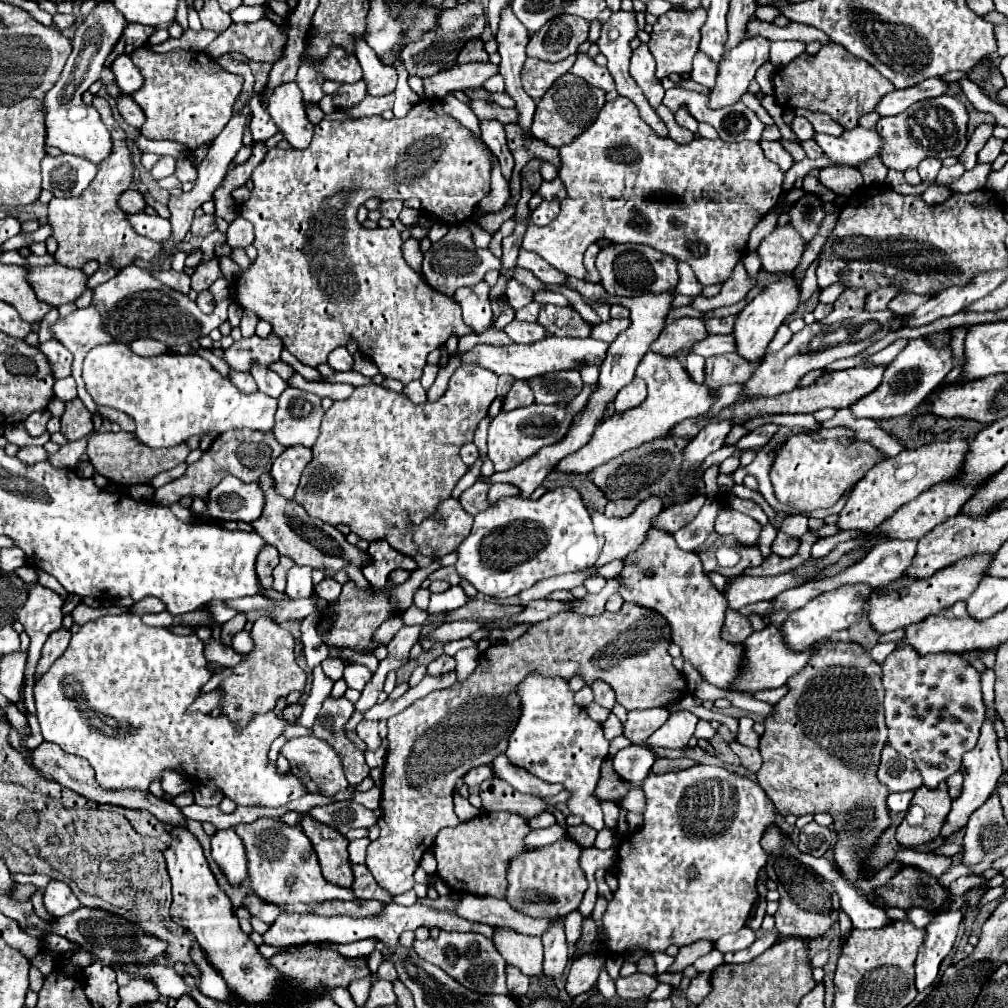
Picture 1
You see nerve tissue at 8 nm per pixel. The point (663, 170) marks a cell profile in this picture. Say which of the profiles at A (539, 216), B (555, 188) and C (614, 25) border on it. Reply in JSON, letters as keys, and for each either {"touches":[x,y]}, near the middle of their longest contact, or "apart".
{"A":{"touches":[550,222]},"B":{"touches":[565,188]},"C":{"touches":[641,116]}}

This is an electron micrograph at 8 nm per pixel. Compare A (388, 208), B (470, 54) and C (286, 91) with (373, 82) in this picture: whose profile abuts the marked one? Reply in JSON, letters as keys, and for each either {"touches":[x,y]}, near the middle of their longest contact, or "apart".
{"A":"apart","B":"apart","C":"apart"}

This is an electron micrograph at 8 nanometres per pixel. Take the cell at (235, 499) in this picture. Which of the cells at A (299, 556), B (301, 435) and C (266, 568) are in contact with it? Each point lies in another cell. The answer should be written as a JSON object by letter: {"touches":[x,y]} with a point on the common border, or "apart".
{"A":{"touches":[264,504]},"B":"apart","C":"apart"}

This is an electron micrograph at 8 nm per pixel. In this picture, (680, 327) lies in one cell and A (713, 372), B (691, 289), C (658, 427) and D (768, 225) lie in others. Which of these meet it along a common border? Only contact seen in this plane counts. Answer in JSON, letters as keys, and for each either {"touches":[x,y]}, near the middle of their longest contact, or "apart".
{"A":"apart","B":"apart","C":{"touches":[661,355]},"D":"apart"}

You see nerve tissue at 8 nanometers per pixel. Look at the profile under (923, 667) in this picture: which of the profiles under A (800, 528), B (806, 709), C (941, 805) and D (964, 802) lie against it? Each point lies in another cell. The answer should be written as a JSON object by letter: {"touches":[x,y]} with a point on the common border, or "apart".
{"A":"apart","B":{"touches":[882,703]},"C":{"touches":[935,787]},"D":{"touches":[974,744]}}

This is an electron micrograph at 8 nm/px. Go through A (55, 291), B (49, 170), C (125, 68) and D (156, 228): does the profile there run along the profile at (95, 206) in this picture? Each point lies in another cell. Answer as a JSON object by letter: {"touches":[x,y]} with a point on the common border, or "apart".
{"A":{"touches":[68,266]},"B":{"touches":[84,190]},"C":"apart","D":{"touches":[138,232]}}

